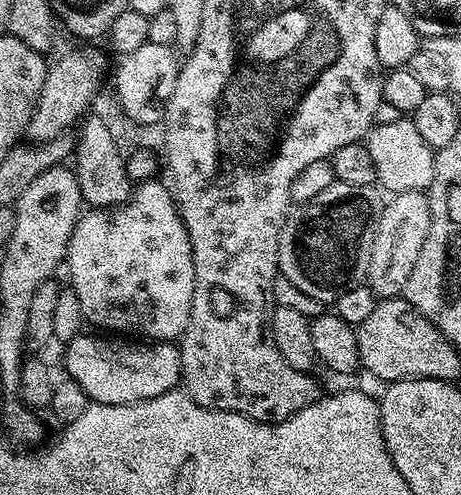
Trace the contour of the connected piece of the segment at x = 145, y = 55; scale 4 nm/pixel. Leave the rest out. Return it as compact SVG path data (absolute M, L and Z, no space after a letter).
M146 42L137 48L137 52L129 52L118 59L119 67L115 70L115 94L124 112L139 126L151 126L162 123L163 113L167 107L169 96L173 96L173 84L177 84L177 76L181 58L172 47Z

